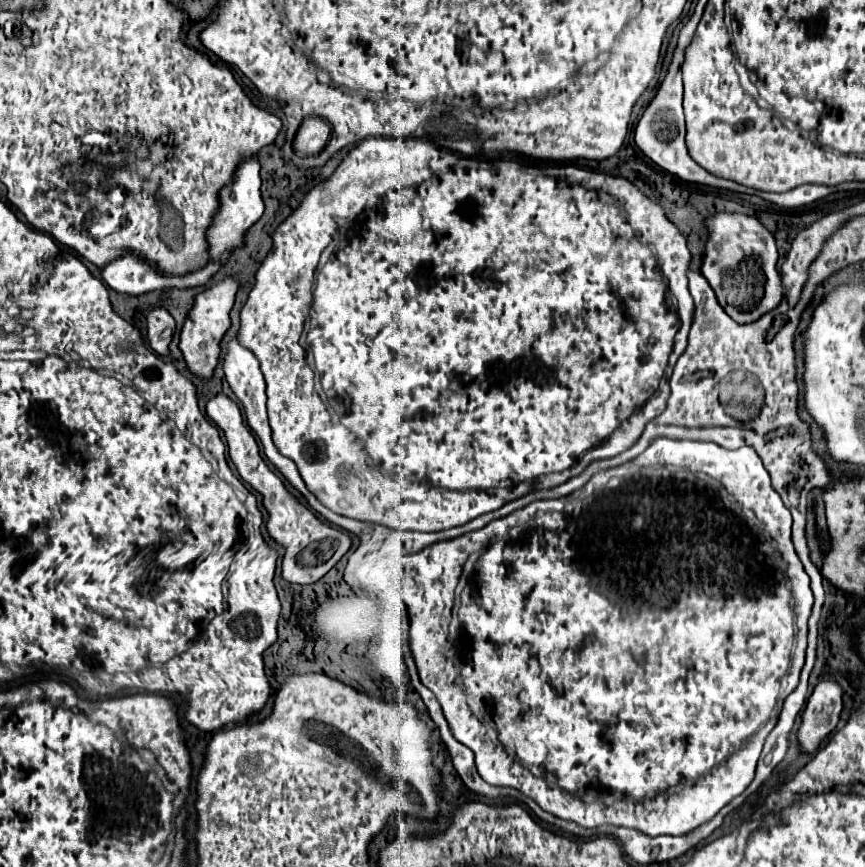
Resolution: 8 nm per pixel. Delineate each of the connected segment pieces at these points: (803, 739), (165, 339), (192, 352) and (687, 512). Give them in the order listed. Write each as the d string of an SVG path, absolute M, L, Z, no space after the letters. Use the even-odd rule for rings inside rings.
M825 679L817 683L807 701L803 723L799 729L799 743L803 751L813 751L829 733L835 731L839 713L843 709L841 695L843 689L837 681Z
M159 307L147 313L147 341L157 355L169 353L173 331L175 331L175 321L167 309Z
M227 275L225 279L221 279L219 283L215 283L213 287L205 289L203 293L199 293L195 297L195 303L183 323L183 331L181 331L181 341L179 341L179 349L183 351L183 357L187 361L187 367L201 377L211 377L213 369L217 365L219 359L219 341L225 335L225 331L229 329L229 311L233 307L235 301L235 293L239 291L239 281L235 275Z
M657 438L650 446L657 449L653 449L652 452L659 451L659 454L664 454L663 459L668 460L669 463L673 461L673 465L681 465L685 469L681 471L671 471L667 465L643 465L643 469L639 469L639 461L629 461L629 463L623 463L619 467L613 467L613 469L607 469L607 471L599 471L595 473L589 483L585 487L581 487L579 491L573 491L565 497L559 497L559 499L547 499L547 501L533 501L533 505L529 507L523 507L503 519L497 519L489 525L485 525L481 529L481 541L483 541L483 551L479 553L477 561L473 563L473 569L471 573L467 575L467 585L463 587L461 591L461 605L459 605L459 625L461 625L461 635L455 643L455 649L459 651L461 660L458 660L450 653L451 645L449 645L449 633L447 633L447 627L449 627L449 621L451 621L451 607L453 607L453 599L455 599L455 587L459 583L459 575L461 575L461 569L455 569L457 565L457 557L455 557L455 539L447 539L447 541L437 541L437 543L431 543L427 545L425 549L421 549L419 553L415 555L407 555L405 557L405 571L403 571L403 583L405 587L401 589L401 597L403 597L403 603L407 605L407 613L409 613L409 645L411 645L411 653L413 653L413 659L415 659L415 665L417 665L417 671L419 671L419 677L421 677L421 683L427 685L437 701L441 703L443 707L443 713L445 713L445 719L449 723L449 729L451 733L455 735L457 741L461 741L463 745L467 745L469 749L475 751L475 765L477 765L477 771L479 775L483 777L483 781L495 785L495 787L511 787L511 789L517 789L521 791L523 795L531 797L543 811L559 817L559 819L569 819L581 827L599 827L599 825L619 825L619 827L629 827L629 829L639 829L641 833L647 833L649 837L657 837L657 835L685 835L689 833L691 829L697 829L699 825L711 821L731 799L735 799L737 795L741 795L747 785L753 781L753 775L755 775L755 765L757 765L757 759L761 755L761 747L763 747L763 741L767 739L767 735L771 733L773 728L778 722L779 714L782 710L784 700L786 697L797 687L799 683L799 673L803 669L803 663L805 663L805 647L807 647L807 619L811 615L811 605L813 605L813 593L811 595L803 595L803 599L811 597L811 603L795 603L794 611L794 599L795 601L801 601L797 599L797 589L793 589L795 583L790 584L790 579L783 571L787 571L787 564L783 561L783 558L779 551L789 551L789 553L795 553L793 549L793 541L791 541L791 513L789 509L781 501L779 493L771 487L771 477L767 473L767 469L763 467L759 455L755 453L755 449L751 447L739 447L735 451L729 451L724 449L713 442L702 442L692 440L674 440L669 438ZM714 478L718 483L721 481L723 487L727 487L727 491L734 497L734 502L729 503L725 499L721 499L721 489L719 485L713 483ZM487 707L489 707L489 715L495 723L495 731L497 731L497 739L493 737L493 731L491 729L485 729L485 723L483 719L487 719Z

